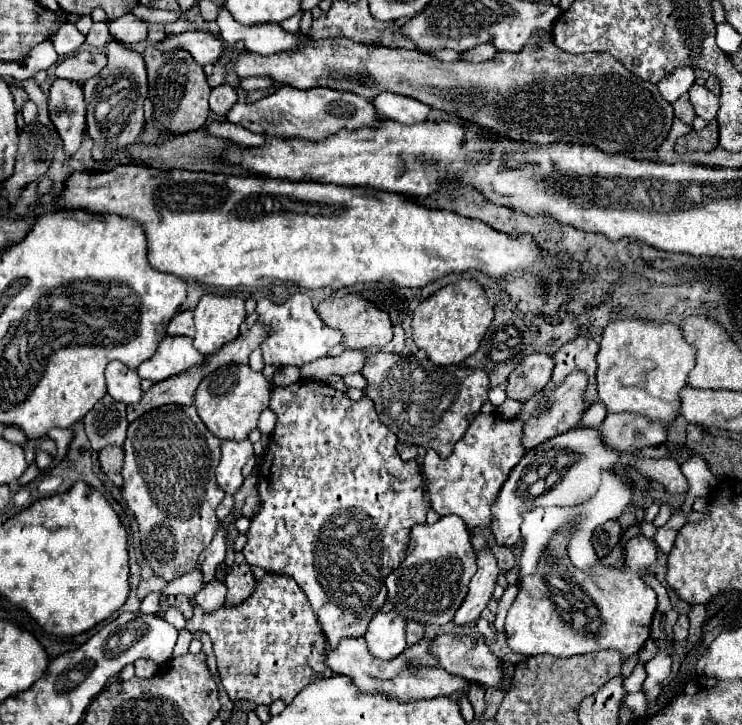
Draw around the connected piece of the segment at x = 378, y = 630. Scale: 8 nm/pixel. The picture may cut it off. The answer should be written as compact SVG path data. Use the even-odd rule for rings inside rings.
M391 610L375 614L375 618L369 622L365 640L373 656L381 660L391 660L405 650L407 646L405 634L407 634L407 620L397 610Z

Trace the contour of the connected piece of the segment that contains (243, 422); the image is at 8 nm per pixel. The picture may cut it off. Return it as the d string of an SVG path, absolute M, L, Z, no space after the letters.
M247 364L221 366L201 380L195 392L195 406L203 424L219 440L245 440L251 430L257 428L259 414L269 406L271 384L263 372L253 372Z

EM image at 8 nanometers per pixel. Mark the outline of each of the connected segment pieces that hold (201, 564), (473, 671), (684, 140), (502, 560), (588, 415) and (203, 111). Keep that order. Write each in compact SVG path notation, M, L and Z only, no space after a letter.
M219 528L213 542L209 544L209 548L205 548L197 560L197 568L201 570L205 584L209 584L213 580L215 568L225 560L225 536L227 536L227 532L223 528Z
M441 634L435 636L431 652L437 656L439 664L447 672L453 672L465 680L477 682L481 686L491 686L497 690L509 690L513 684L511 676L503 668L503 660L499 660L483 640L475 640L471 636L459 636L459 634Z
M711 120L703 130L691 130L689 134L677 140L679 154L689 152L689 150L711 152L715 146L717 146L717 120Z
M495 544L495 546L493 546L493 554L495 554L495 558L497 558L497 562L499 562L499 568L501 568L503 572L507 572L507 570L511 570L511 568L517 566L517 560L515 560L513 550L511 550L509 546L499 546L499 544Z
M597 402L597 404L593 404L593 406L585 412L585 416L581 418L581 426L595 426L595 428L597 428L597 426L603 424L605 416L607 416L607 410L603 408L601 402Z
M155 44L147 46L147 50L143 52L143 60L147 68L147 80L149 80L149 100L153 102L153 118L145 122L141 142L155 144L155 136L159 136L159 132L187 134L203 128L209 116L207 98L211 92L203 68L187 52L173 50L161 54L155 48Z

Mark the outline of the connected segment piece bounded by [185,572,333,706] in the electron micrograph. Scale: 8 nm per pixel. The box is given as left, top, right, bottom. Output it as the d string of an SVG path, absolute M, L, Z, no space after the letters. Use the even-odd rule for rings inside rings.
M265 572L265 576L255 582L255 592L243 604L237 604L237 606L223 604L215 612L203 612L203 608L193 608L193 614L191 618L187 618L185 628L203 630L211 636L221 684L225 686L233 702L249 700L255 704L269 706L275 700L283 700L285 704L291 704L293 698L307 684L333 676L333 672L327 668L327 662L325 662L327 638L323 634L321 624L317 622L315 612L311 610L309 600L303 594L303 590L297 586L297 582L281 572Z

